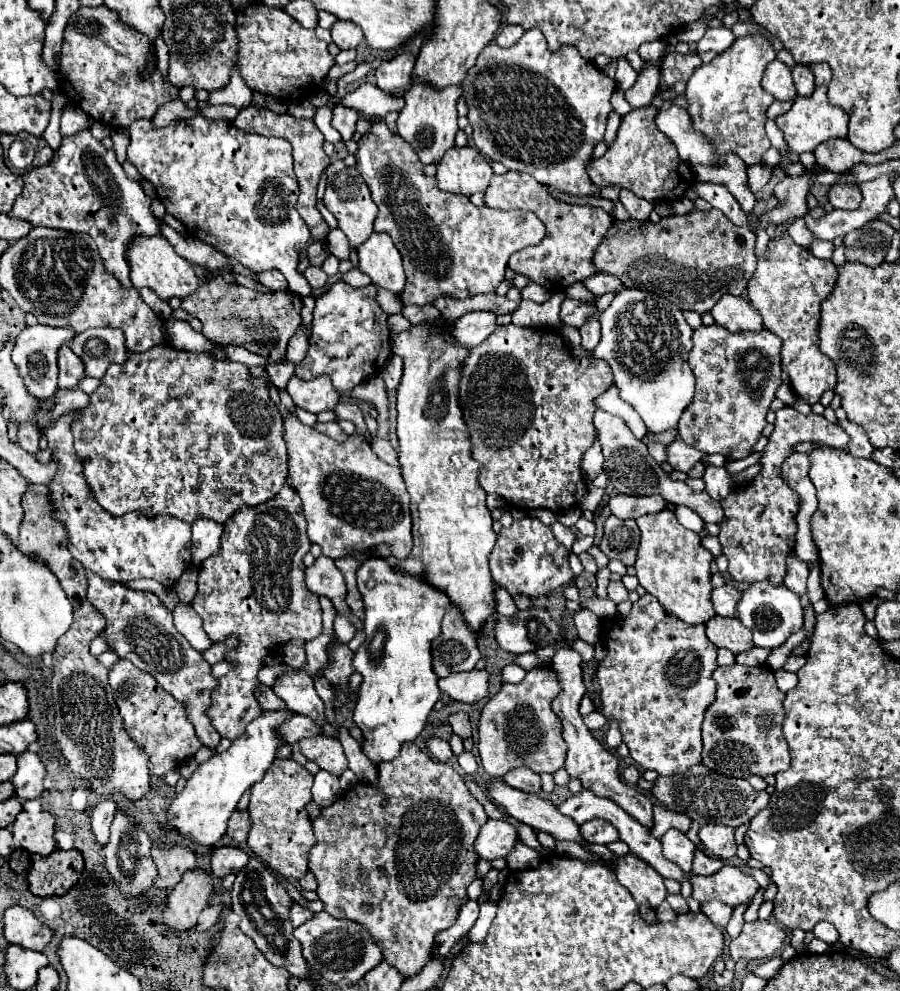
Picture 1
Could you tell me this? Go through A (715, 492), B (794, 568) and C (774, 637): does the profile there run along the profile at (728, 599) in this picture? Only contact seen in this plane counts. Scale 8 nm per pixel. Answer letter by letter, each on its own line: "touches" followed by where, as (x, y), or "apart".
A: apart
B: apart
C: touches (737, 604)

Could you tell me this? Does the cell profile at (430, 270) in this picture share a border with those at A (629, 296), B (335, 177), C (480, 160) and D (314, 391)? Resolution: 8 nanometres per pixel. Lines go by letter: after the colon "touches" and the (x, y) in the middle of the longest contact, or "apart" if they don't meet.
A: apart
B: touches (370, 194)
C: touches (449, 191)
D: apart

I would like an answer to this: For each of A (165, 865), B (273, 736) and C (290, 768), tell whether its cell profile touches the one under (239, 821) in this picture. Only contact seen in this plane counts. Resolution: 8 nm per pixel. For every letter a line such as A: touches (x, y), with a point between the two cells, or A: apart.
A: apart
B: touches (228, 820)
C: touches (251, 823)

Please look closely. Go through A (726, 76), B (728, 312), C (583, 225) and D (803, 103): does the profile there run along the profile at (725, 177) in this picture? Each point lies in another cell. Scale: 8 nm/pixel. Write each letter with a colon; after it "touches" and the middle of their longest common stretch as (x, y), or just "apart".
A: touches (737, 155)
B: apart
C: apart
D: apart

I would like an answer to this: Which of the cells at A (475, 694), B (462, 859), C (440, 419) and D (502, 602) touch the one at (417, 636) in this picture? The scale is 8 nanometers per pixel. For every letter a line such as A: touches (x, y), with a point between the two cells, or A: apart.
A: touches (439, 686)
B: touches (397, 754)
C: touches (420, 574)
D: apart

